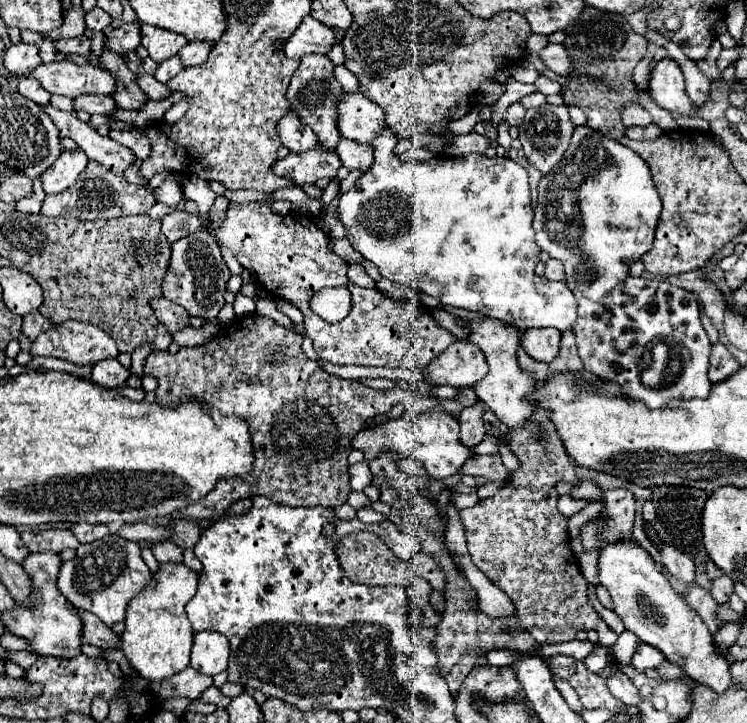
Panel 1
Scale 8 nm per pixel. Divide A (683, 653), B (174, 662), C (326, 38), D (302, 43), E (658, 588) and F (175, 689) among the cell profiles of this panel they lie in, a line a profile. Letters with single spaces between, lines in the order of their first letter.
A E
B
C D
F

